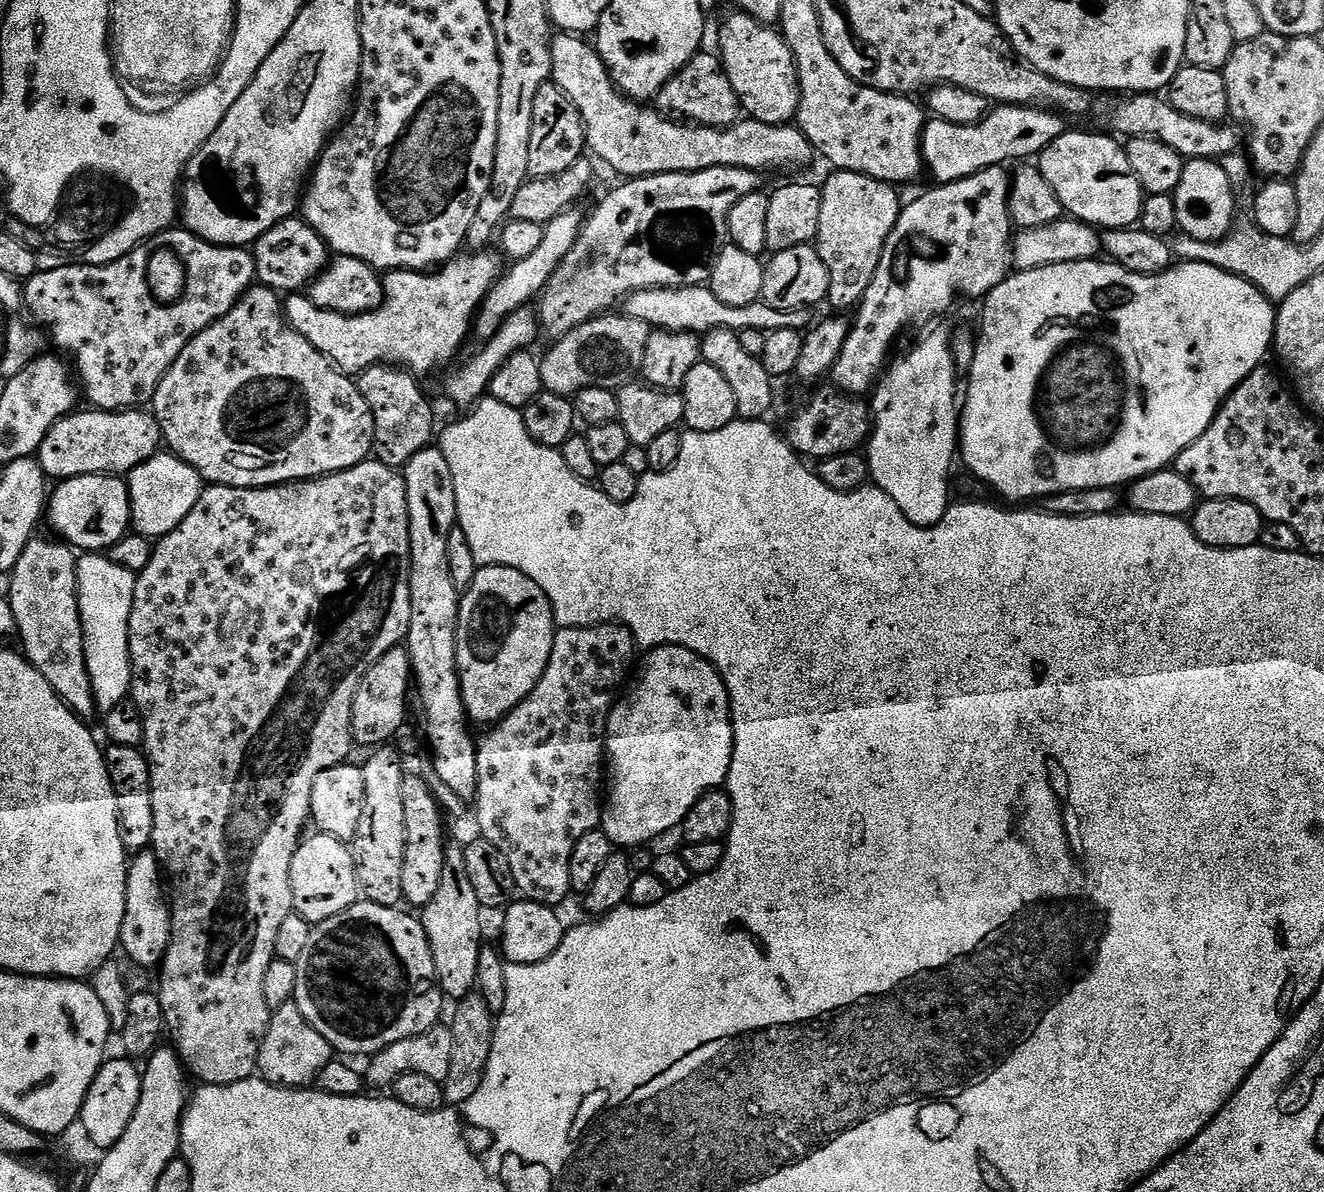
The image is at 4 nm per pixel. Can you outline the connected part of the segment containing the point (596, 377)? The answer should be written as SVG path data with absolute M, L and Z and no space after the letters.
M601 314L559 337L540 360L545 392L575 397L590 386L619 390L641 375L646 358L646 342L653 329L638 318L623 314Z

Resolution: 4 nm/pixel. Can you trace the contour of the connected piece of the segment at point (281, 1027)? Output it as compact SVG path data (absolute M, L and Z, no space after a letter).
M295 1002L279 1008L272 1013L272 1021L266 1030L262 1050L258 1050L256 1071L259 1079L278 1084L281 1088L306 1088L315 1085L322 1070L334 1058L334 1049L298 1010Z

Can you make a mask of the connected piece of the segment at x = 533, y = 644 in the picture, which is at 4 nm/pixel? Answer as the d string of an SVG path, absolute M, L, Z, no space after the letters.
M480 566L474 574L474 582L460 597L460 613L456 619L456 668L460 671L460 689L464 699L464 711L473 725L495 725L514 706L518 706L538 686L554 646L558 625L550 598L526 574L510 566Z

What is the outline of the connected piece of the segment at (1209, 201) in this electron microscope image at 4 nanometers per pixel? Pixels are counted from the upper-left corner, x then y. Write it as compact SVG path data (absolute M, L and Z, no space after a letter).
M1188 160L1182 170L1182 182L1178 182L1174 195L1178 206L1178 228L1183 235L1202 242L1214 242L1232 231L1238 215L1238 192L1232 187L1230 178L1226 178L1226 170L1222 170L1219 162Z

